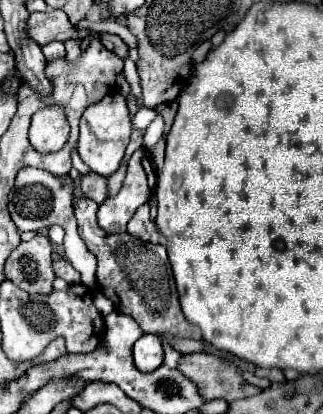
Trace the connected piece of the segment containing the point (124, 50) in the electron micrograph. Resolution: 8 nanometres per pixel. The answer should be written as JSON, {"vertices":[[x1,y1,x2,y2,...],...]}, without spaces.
{"vertices":[[103,34,101,38,103,38,103,44,105,44,111,52,119,54,123,60,129,56,129,48,127,48,127,44,125,44,119,36,113,36,113,34]]}

